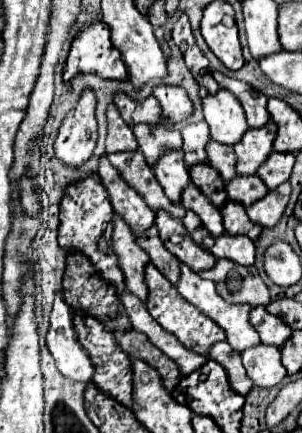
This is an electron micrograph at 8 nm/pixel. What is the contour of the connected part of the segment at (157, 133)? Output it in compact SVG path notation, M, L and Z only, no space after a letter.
M137 123L133 127L133 133L137 137L139 149L143 151L149 167L157 163L159 153L165 151L165 147L181 149L181 133L169 125L157 123L157 125L147 125L147 123Z

